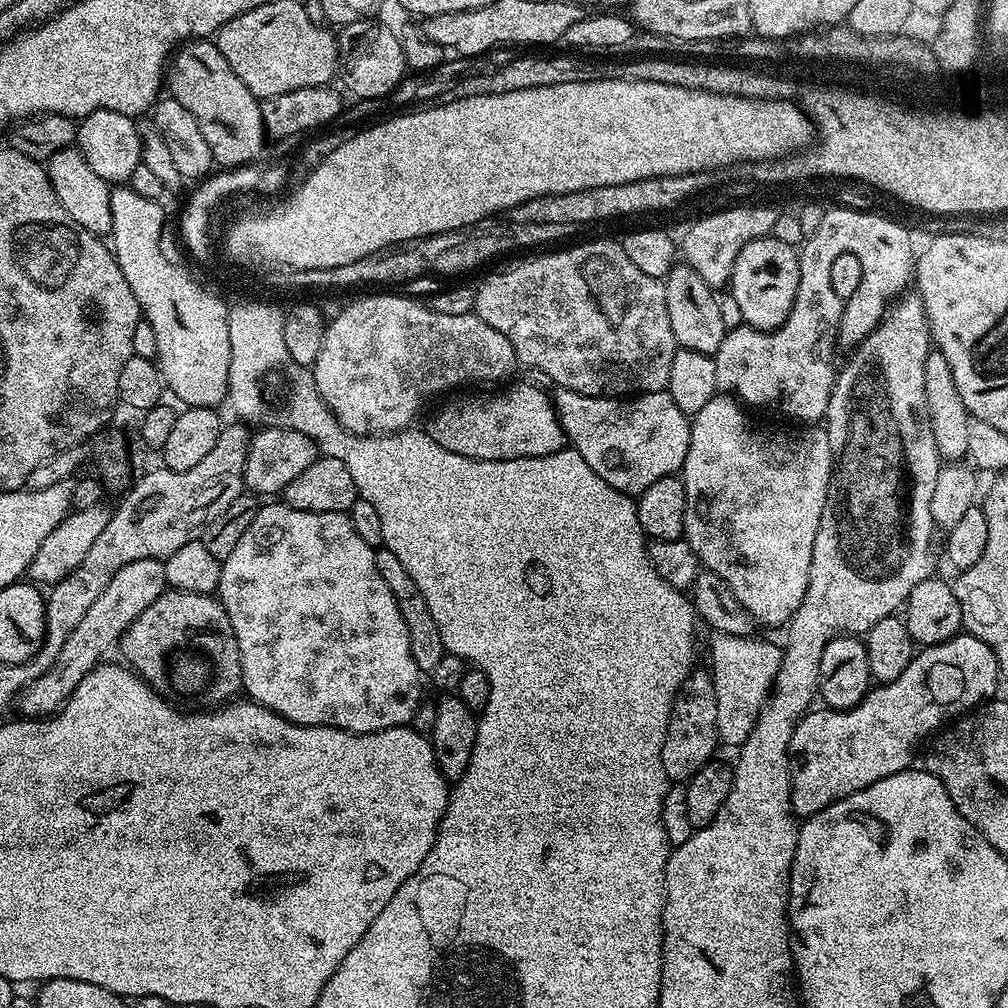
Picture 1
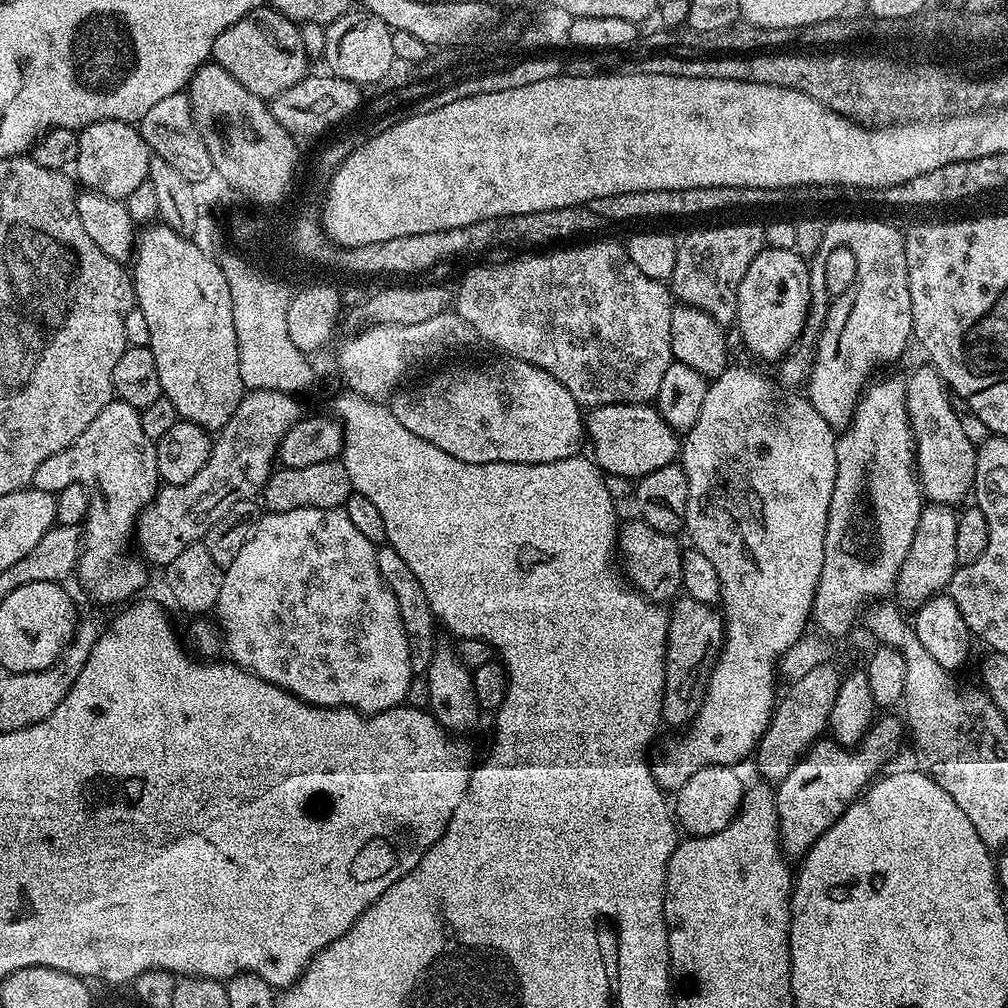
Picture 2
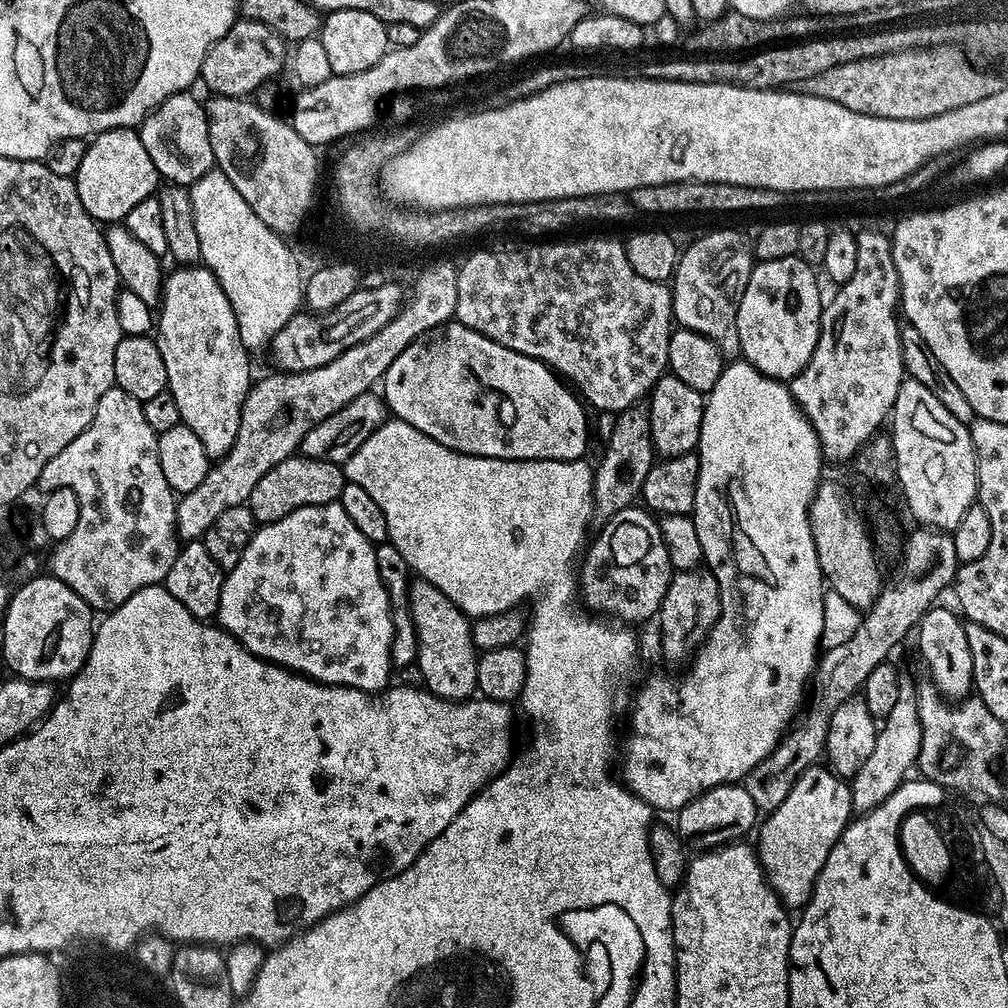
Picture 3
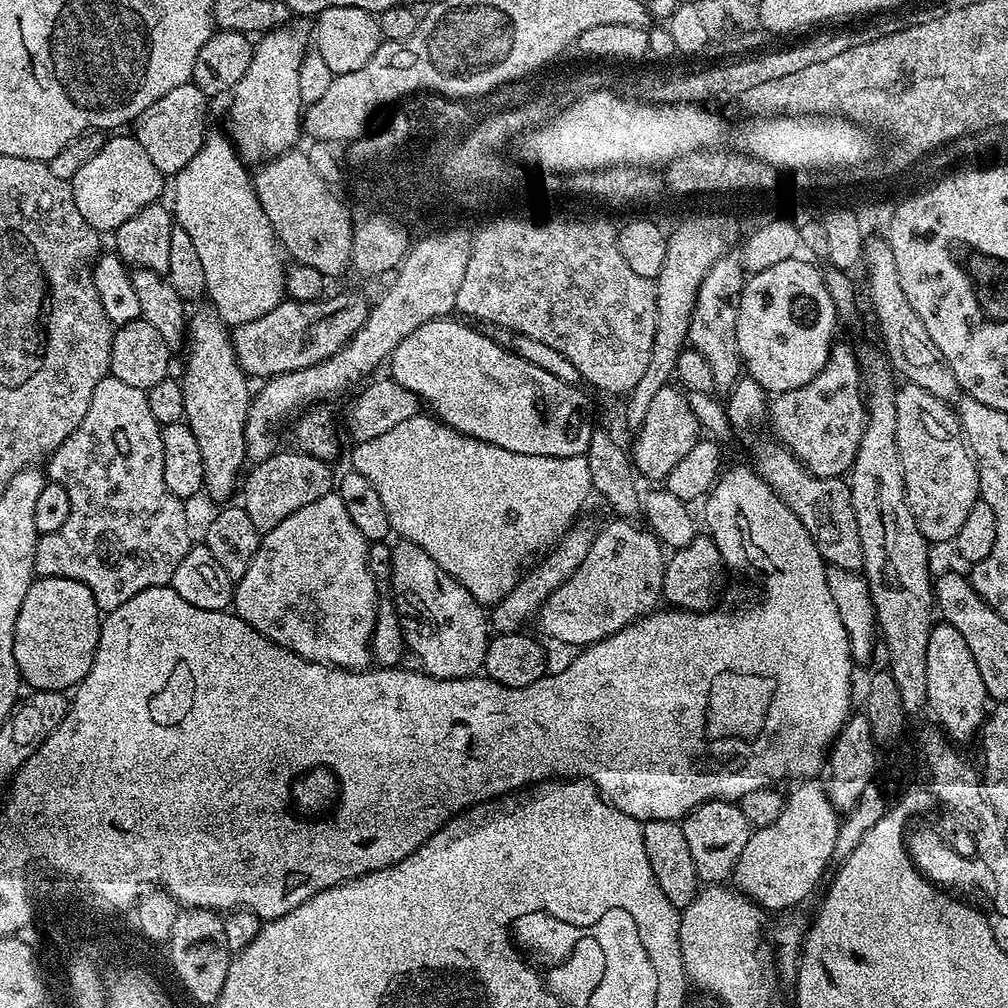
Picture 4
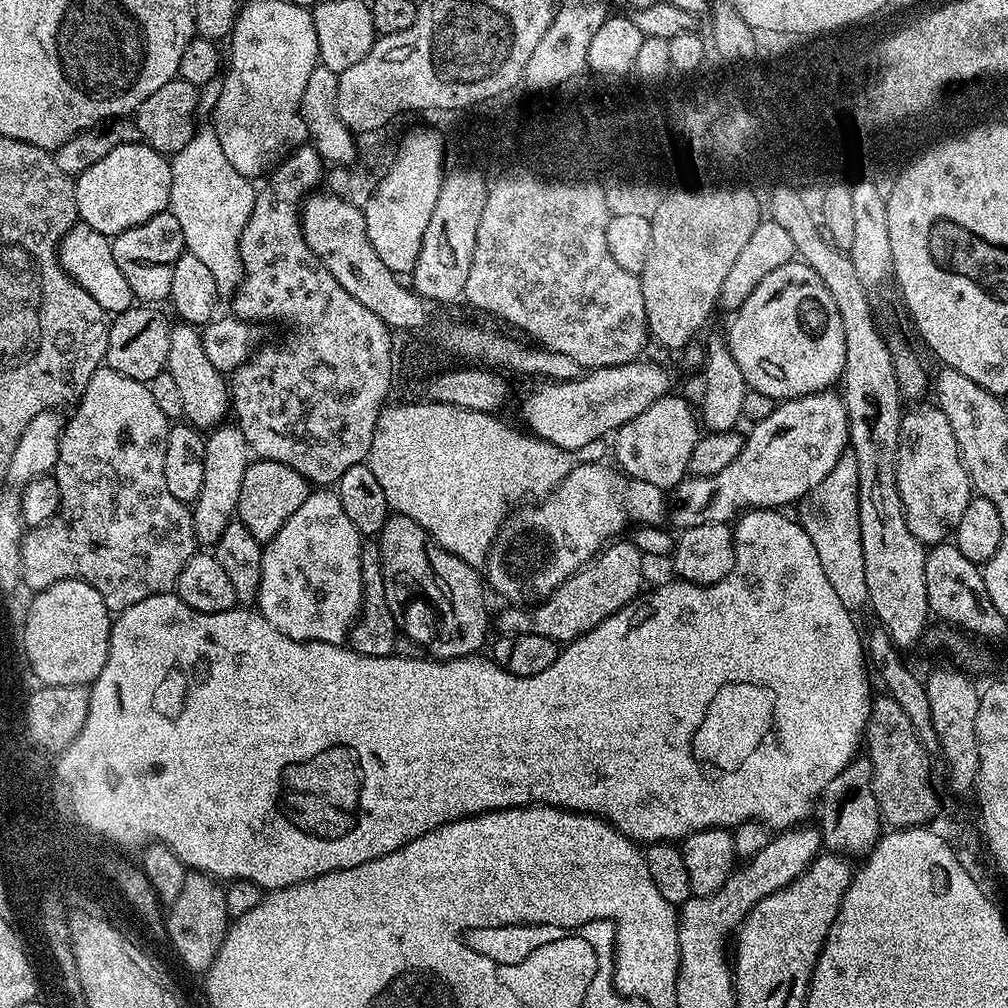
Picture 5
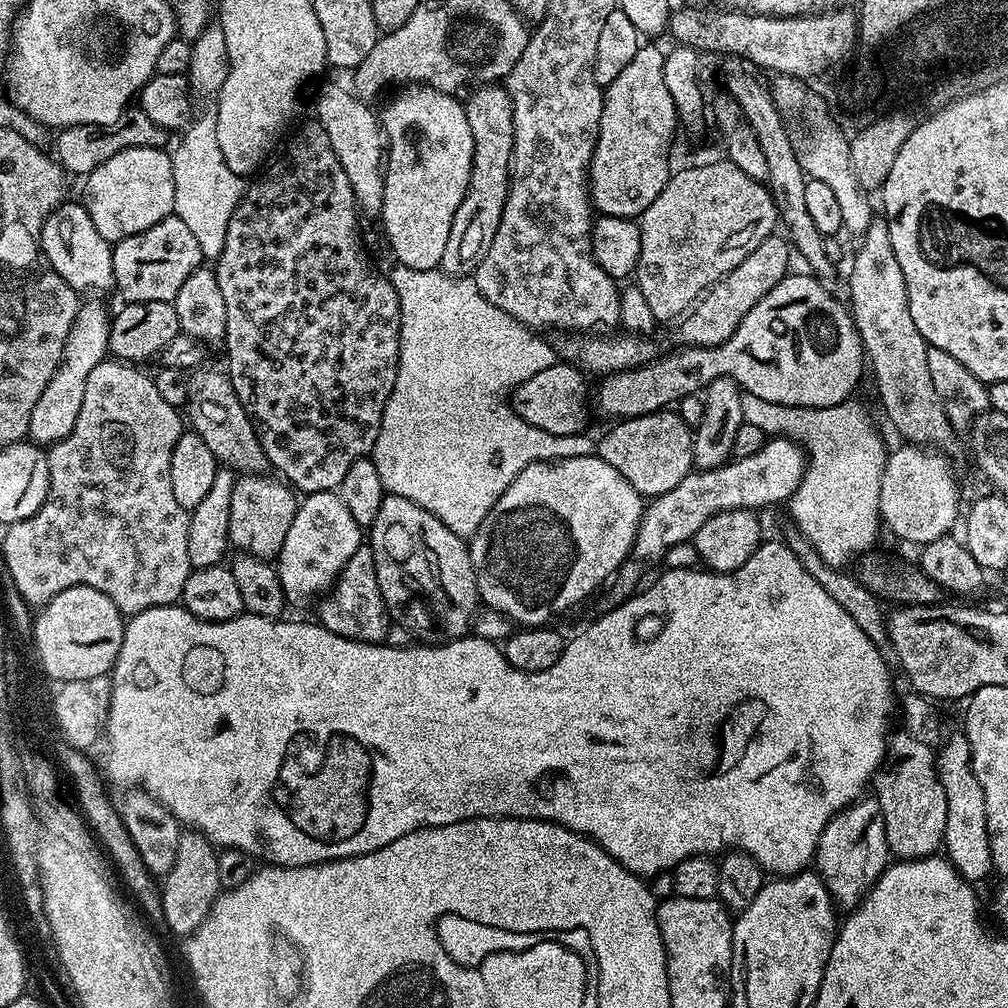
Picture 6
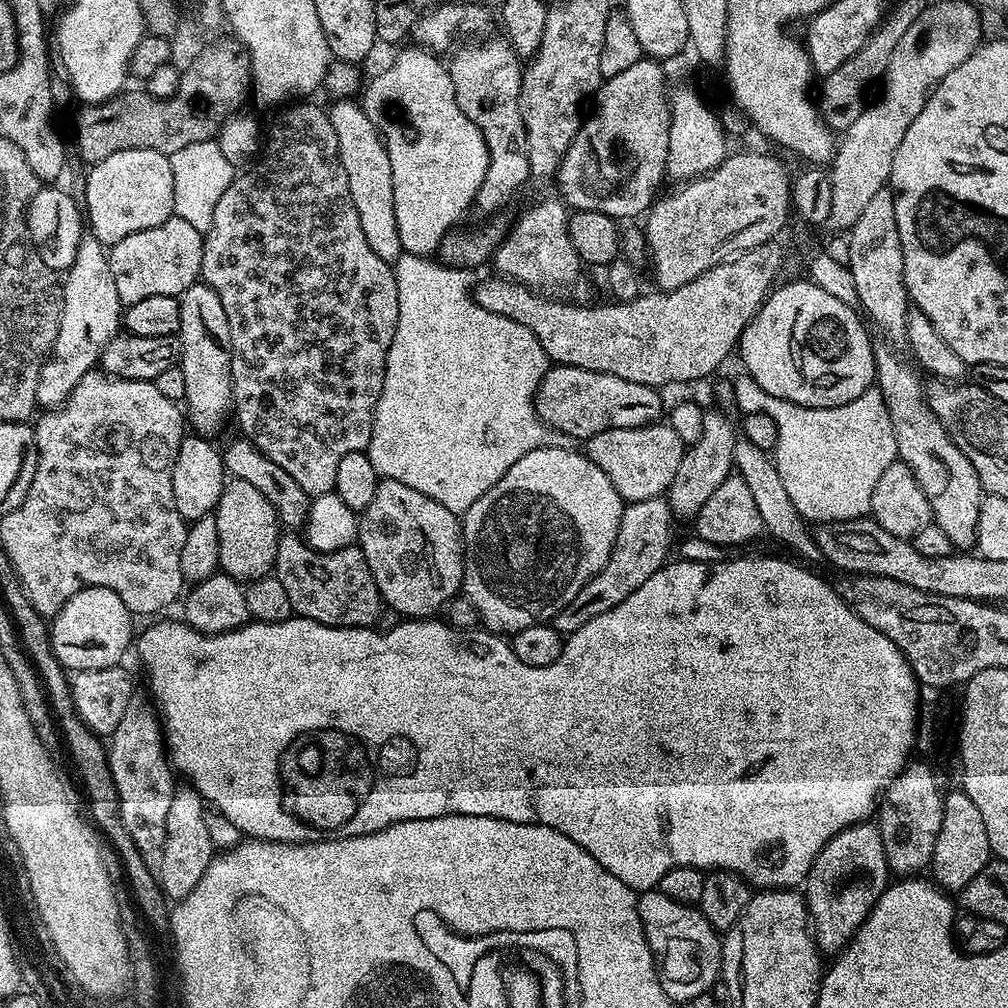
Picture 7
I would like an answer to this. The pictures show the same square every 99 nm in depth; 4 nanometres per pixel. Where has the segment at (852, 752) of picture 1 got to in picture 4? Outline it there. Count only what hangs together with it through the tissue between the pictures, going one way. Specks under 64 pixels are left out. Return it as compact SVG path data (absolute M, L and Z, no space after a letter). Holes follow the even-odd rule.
M820 782L799 783L794 792L787 793L785 806L778 814L778 818L753 831L750 842L746 842L736 868L732 871L730 880L736 891L743 892L748 899L760 905L765 913L784 912L787 908L798 907L819 886L828 863L833 863L841 817L835 806L829 802L825 785L816 783Z

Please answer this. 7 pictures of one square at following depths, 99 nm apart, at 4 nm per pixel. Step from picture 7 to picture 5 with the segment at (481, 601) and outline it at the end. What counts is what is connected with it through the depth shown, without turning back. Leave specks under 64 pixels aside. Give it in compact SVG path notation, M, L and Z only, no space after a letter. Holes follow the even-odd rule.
M607 463L579 464L558 485L539 502L520 506L509 515L488 551L486 584L512 606L531 606L546 599L566 578L570 578L582 566L586 566L598 555L605 544L611 544L621 535L628 524L628 516L637 525L663 525L666 520L665 489L650 482L631 479Z

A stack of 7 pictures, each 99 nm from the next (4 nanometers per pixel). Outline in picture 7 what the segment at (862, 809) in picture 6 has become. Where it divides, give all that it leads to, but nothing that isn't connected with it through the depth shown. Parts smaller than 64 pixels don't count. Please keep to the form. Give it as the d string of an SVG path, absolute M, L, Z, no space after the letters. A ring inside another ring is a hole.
M875 823L855 824L842 830L816 855L808 878L802 885L808 905L810 928L821 953L839 953L862 926L870 910L890 883L880 829Z

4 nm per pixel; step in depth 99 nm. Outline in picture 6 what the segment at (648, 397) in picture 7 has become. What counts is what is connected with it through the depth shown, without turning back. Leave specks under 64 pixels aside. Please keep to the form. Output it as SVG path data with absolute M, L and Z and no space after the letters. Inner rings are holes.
M557 362L546 370L538 370L534 378L526 378L526 382L517 384L510 393L510 403L512 408L525 420L530 422L530 426L538 426L538 430L546 430L550 434L576 438L588 424L588 404L590 408L590 392L588 396L588 384L585 373L581 369L567 363Z

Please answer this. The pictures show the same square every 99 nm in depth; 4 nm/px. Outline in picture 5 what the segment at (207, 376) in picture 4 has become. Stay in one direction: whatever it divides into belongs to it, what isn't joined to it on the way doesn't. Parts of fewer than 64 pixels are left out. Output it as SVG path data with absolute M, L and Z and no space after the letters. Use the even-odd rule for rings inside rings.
M225 422L211 429L204 441L206 467L202 477L202 494L191 505L192 525L196 543L200 546L214 546L222 538L226 526L234 523L238 494L242 494L242 478L250 463L250 449L242 430L235 423Z

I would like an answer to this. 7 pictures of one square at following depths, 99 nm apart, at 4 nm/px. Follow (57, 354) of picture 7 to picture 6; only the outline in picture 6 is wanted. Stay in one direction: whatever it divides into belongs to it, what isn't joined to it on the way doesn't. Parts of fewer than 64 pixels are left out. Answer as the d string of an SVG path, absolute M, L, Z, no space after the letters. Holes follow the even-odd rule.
M88 298L81 303L76 321L64 347L64 357L60 363L60 369L56 371L54 378L50 378L50 382L46 384L46 390L42 390L42 398L38 398L38 403L34 406L34 414L30 414L27 439L31 443L51 446L57 444L62 438L66 438L70 434L70 430L74 430L74 422L78 422L78 410L82 410L82 397L86 395L86 378L90 378L90 370L94 370L94 366L101 364L109 355L108 335L112 325L110 312L107 312L96 300L99 299Z

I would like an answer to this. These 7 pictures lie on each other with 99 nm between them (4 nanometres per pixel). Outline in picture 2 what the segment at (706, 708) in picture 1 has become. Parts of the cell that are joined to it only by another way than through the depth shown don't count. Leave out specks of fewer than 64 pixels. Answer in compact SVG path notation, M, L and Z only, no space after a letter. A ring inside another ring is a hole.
M680 598L668 612L667 652L664 655L664 688L661 721L667 726L685 727L696 716L704 700L708 669L723 648L724 618L713 605Z

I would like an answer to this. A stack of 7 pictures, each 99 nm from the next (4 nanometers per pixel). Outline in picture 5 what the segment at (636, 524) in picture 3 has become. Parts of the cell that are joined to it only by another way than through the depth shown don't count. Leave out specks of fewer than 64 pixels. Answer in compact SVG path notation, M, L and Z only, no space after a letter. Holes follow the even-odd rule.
M617 538L611 544L605 544L591 562L566 578L566 582L562 582L558 590L554 590L540 603L531 606L504 606L497 616L495 613L495 631L502 636L542 634L542 638L557 642L577 640L594 630L598 622L606 622L610 614L618 614L618 610L641 595L645 587L644 563L645 557L631 539Z

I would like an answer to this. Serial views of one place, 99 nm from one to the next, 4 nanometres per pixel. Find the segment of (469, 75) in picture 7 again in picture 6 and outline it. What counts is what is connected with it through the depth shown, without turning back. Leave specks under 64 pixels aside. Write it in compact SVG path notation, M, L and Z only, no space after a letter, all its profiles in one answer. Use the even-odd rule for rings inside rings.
M496 82L481 84L473 87L467 96L468 100L463 101L463 106L466 118L470 122L470 134L474 138L472 173L468 183L468 193L462 198L458 210L454 214L454 222L450 226L450 238L446 238L446 254L442 254L440 259L440 268L449 276L465 278L471 277L475 273L486 250L490 250L490 242L494 242L498 222L502 222L502 210L508 197L508 177L512 170L512 147L514 146L514 110L507 87Z

